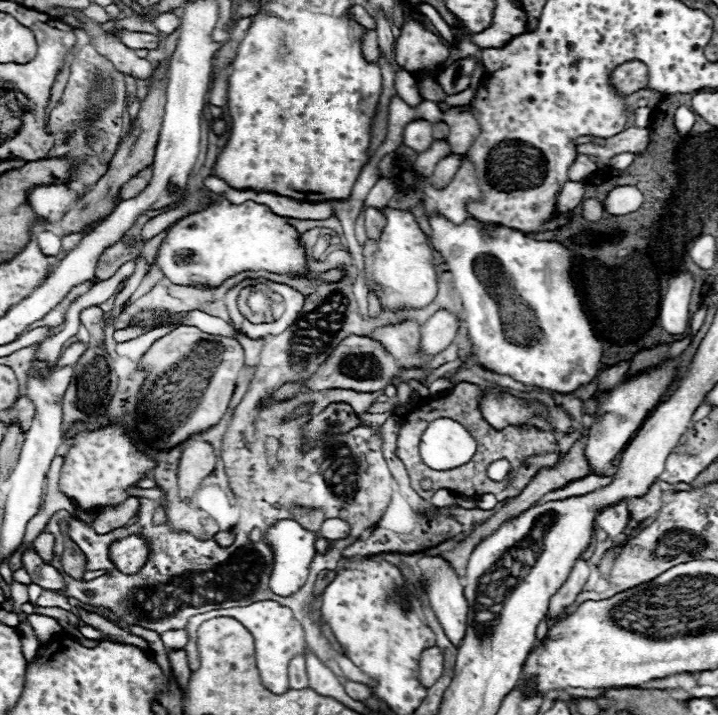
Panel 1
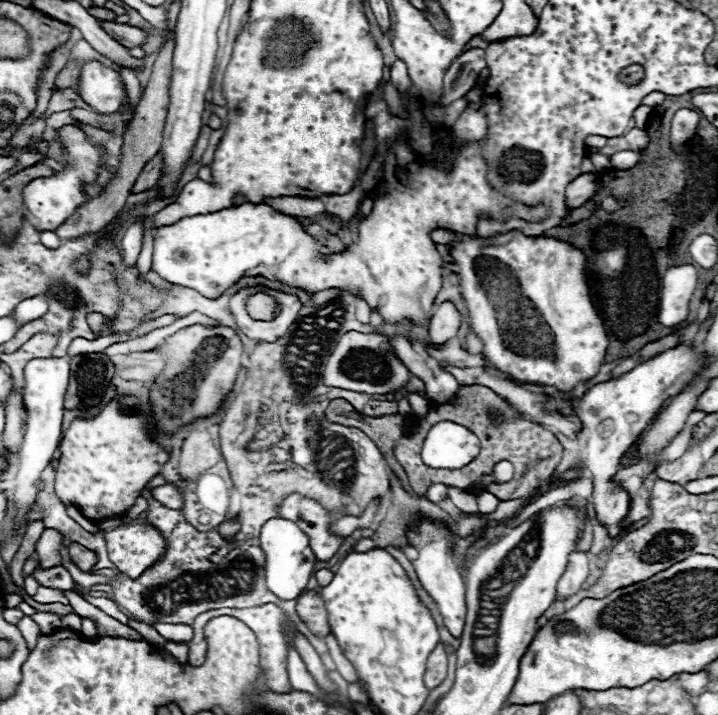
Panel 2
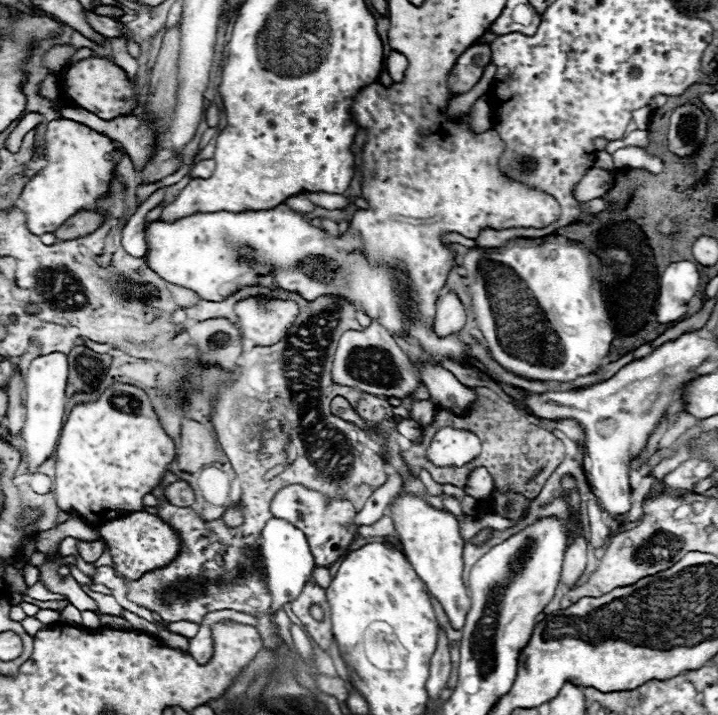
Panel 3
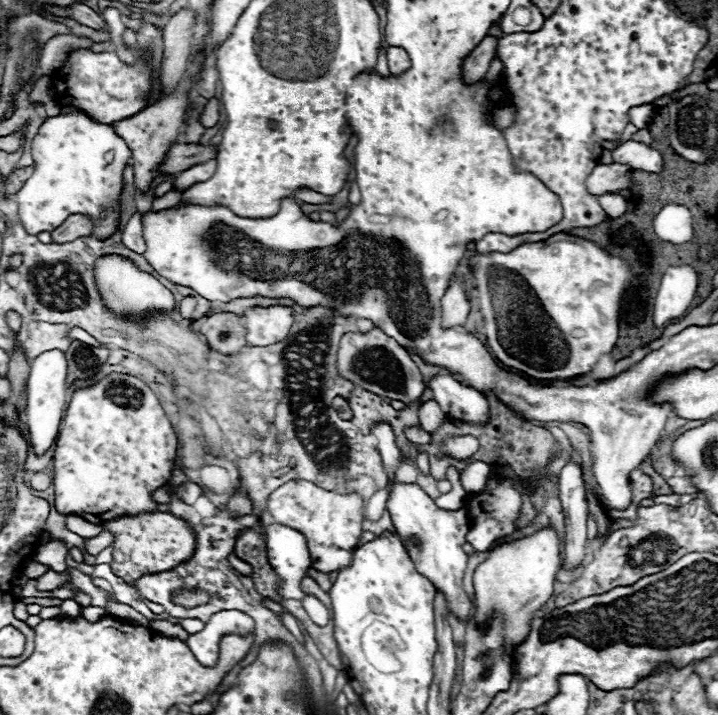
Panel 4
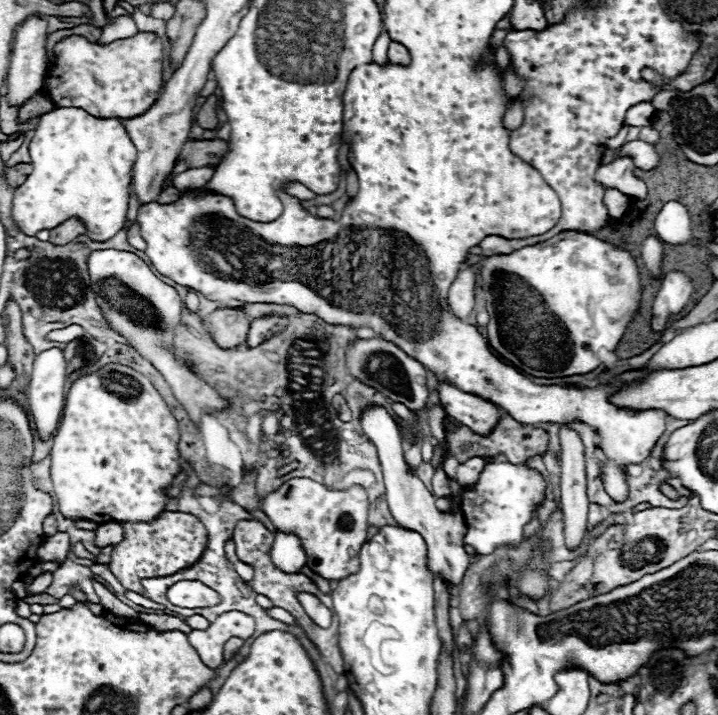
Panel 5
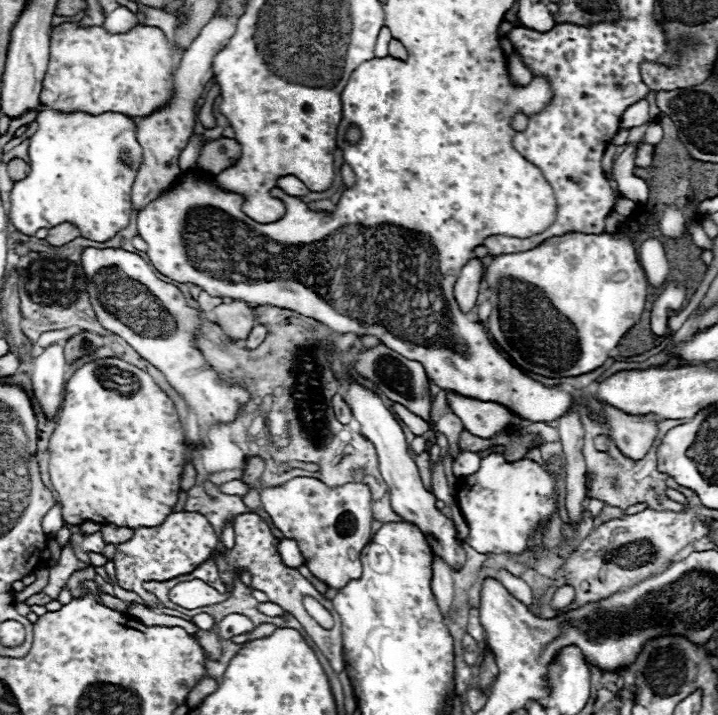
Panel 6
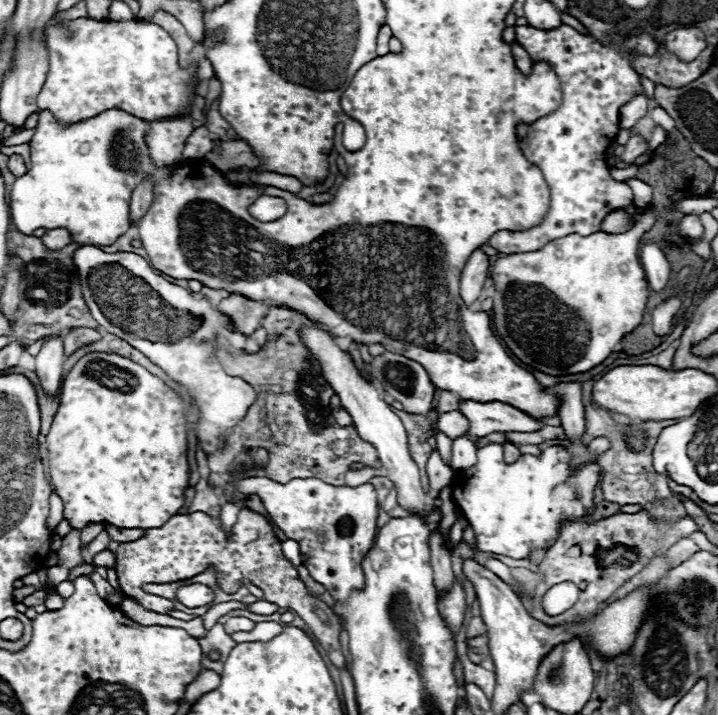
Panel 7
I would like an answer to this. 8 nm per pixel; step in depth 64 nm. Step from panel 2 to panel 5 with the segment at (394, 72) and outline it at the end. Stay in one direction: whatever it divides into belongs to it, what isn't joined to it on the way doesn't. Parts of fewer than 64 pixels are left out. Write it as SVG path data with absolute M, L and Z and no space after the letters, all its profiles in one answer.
M392 42L390 48L388 48L388 60L394 62L394 64L404 64L406 66L410 62L410 54L400 42Z

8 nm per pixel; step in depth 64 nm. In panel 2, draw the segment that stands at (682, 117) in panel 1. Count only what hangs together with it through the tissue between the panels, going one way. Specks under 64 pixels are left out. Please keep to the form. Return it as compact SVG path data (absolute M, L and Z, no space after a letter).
M680 108L674 114L672 128L670 128L670 144L672 144L674 152L678 152L688 140L692 140L696 136L700 118L702 118L702 114L698 110L688 110L688 108Z

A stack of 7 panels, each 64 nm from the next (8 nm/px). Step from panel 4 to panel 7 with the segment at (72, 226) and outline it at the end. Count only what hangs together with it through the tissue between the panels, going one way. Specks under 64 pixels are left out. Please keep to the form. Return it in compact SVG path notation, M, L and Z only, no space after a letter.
M64 228L48 230L48 232L42 236L42 244L44 244L48 250L64 248L64 246L68 246L68 244L70 244L70 234L68 234Z

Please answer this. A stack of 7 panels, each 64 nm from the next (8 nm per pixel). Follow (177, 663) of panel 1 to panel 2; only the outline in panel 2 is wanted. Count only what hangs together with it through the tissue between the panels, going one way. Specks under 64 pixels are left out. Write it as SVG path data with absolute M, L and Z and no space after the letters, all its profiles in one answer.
M166 640L166 650L168 650L180 664L186 664L186 662L188 662L188 646L186 646L184 642Z

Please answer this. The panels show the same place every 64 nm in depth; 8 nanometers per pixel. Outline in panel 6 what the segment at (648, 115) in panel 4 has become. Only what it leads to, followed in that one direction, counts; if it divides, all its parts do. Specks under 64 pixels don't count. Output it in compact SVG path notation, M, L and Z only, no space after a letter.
M638 100L636 104L628 106L622 114L622 122L620 122L620 128L634 128L634 126L640 126L640 124L646 124L650 120L648 116L648 102L646 100Z

